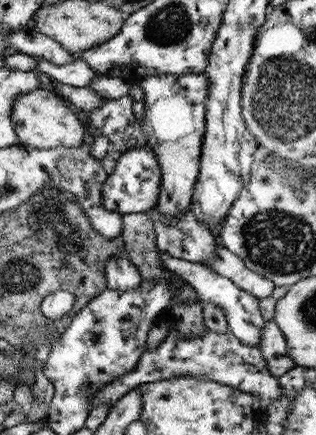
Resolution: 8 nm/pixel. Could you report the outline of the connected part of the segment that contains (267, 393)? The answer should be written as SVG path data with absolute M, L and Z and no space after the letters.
M169 323L167 336L156 348L147 350L144 347L135 369L95 393L92 397L92 406L98 406L98 404L112 406L121 396L141 384L167 381L176 376L188 376L188 378L193 376L197 381L210 380L210 382L226 386L234 393L250 394L251 397L258 398L261 409L259 412L263 419L274 401L282 398L282 387L279 385L278 377L269 373L257 346L245 346L231 332L215 334L209 328L205 328L201 338L178 338L175 324Z

